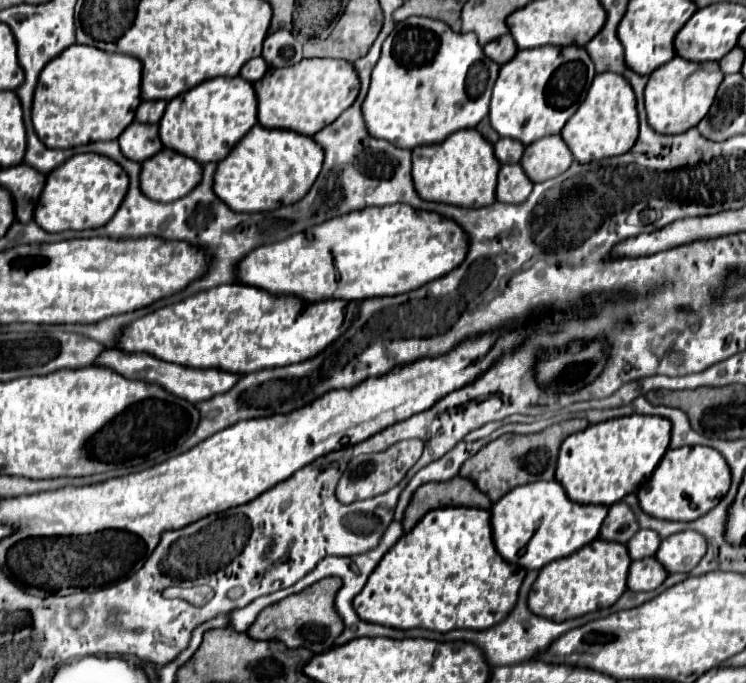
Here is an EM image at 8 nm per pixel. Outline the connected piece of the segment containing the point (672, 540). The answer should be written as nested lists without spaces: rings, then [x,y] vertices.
[[[694,530],[678,532],[662,540],[662,548],[658,548],[656,558],[668,572],[692,572],[700,560],[704,558],[708,542],[702,534]]]

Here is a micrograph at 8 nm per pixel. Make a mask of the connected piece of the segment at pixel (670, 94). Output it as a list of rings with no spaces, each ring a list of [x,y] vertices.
[[[676,56],[662,68],[656,68],[650,74],[644,92],[650,126],[660,134],[680,134],[694,128],[710,110],[722,80],[724,72],[720,70],[720,62],[690,64],[690,60],[682,60],[680,56]]]

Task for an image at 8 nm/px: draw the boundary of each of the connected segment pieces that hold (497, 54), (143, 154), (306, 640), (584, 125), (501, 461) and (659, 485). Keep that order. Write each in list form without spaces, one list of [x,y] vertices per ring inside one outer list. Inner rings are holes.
[[[512,34],[500,36],[498,40],[492,40],[484,46],[486,56],[490,56],[492,60],[498,60],[500,64],[506,64],[506,60],[510,60],[510,56],[514,56],[514,52],[518,52],[518,46],[512,38]]]
[[[134,122],[130,124],[130,128],[126,128],[126,132],[122,132],[122,136],[118,138],[118,144],[122,152],[130,156],[130,160],[144,162],[152,158],[158,150],[162,150],[162,140],[158,136],[160,136],[158,124]]]
[[[326,578],[316,582],[314,586],[306,588],[304,592],[290,596],[270,608],[266,608],[254,622],[254,626],[248,630],[248,636],[256,638],[256,640],[268,640],[268,638],[278,638],[282,640],[288,648],[308,648],[316,654],[324,654],[330,648],[334,648],[336,638],[344,632],[344,620],[338,616],[336,612],[336,594],[342,588],[342,580],[338,578]],[[268,626],[276,626],[276,634],[274,636],[266,636],[266,628]]]
[[[602,72],[594,78],[586,100],[580,104],[576,114],[566,122],[562,138],[572,150],[578,162],[592,162],[610,158],[616,154],[626,154],[638,136],[638,110],[636,96],[630,82],[616,72]]]
[[[572,418],[572,420],[558,422],[554,426],[548,426],[546,430],[542,430],[538,434],[504,434],[498,440],[484,446],[472,458],[468,458],[464,462],[464,466],[460,468],[460,476],[474,480],[474,484],[482,492],[486,492],[492,502],[500,500],[502,496],[506,496],[510,490],[514,490],[518,486],[538,482],[538,480],[554,480],[556,460],[558,460],[562,442],[570,434],[586,430],[588,426],[590,426],[590,422],[586,418]]]
[[[682,446],[666,452],[658,472],[654,472],[646,488],[638,490],[638,500],[642,510],[654,518],[692,522],[708,514],[728,494],[730,484],[730,468],[718,450],[710,446]]]

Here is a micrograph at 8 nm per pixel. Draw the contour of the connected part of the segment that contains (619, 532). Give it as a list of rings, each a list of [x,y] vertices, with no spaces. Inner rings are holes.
[[[620,500],[618,504],[610,506],[610,512],[606,516],[606,524],[602,524],[600,538],[628,544],[630,538],[640,530],[640,524],[632,512],[632,508]]]

